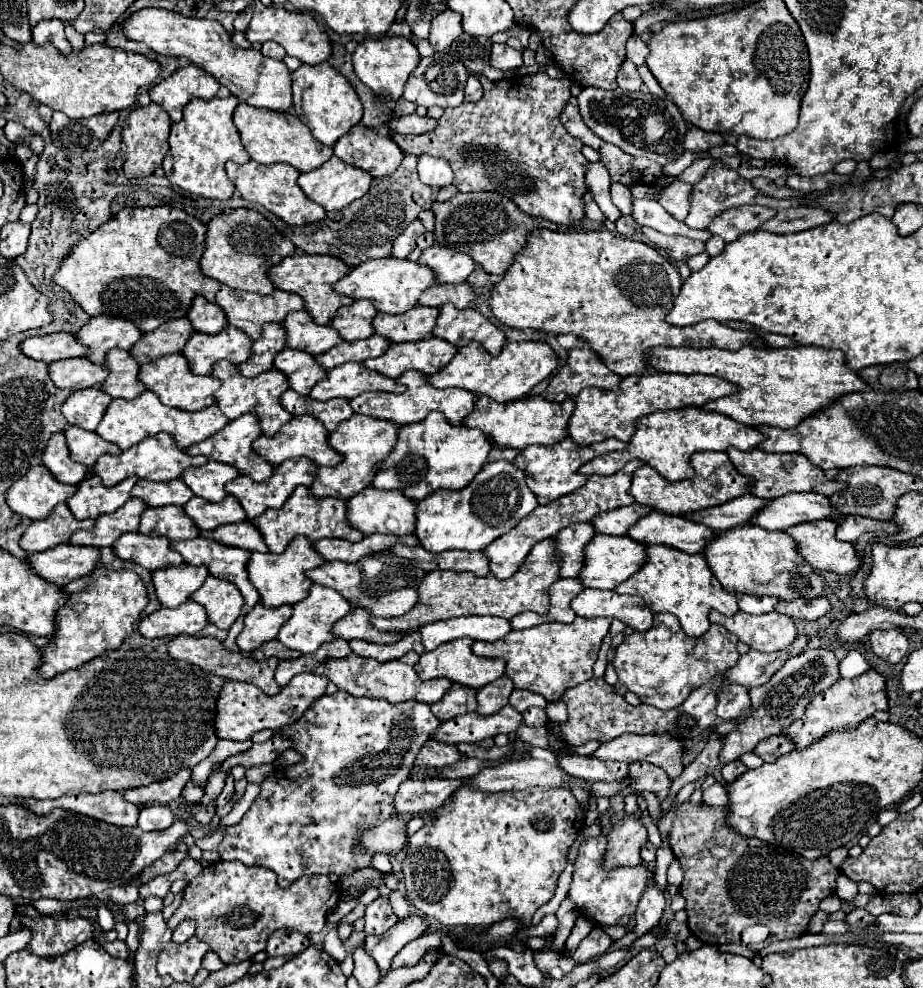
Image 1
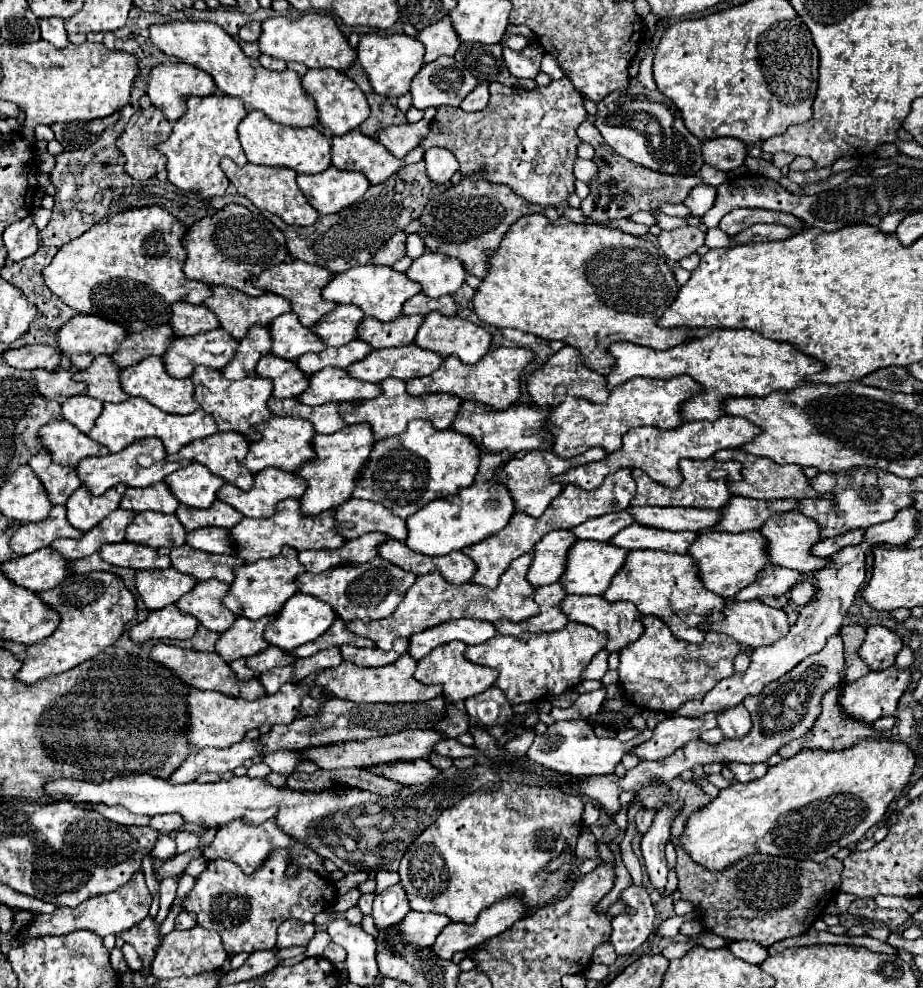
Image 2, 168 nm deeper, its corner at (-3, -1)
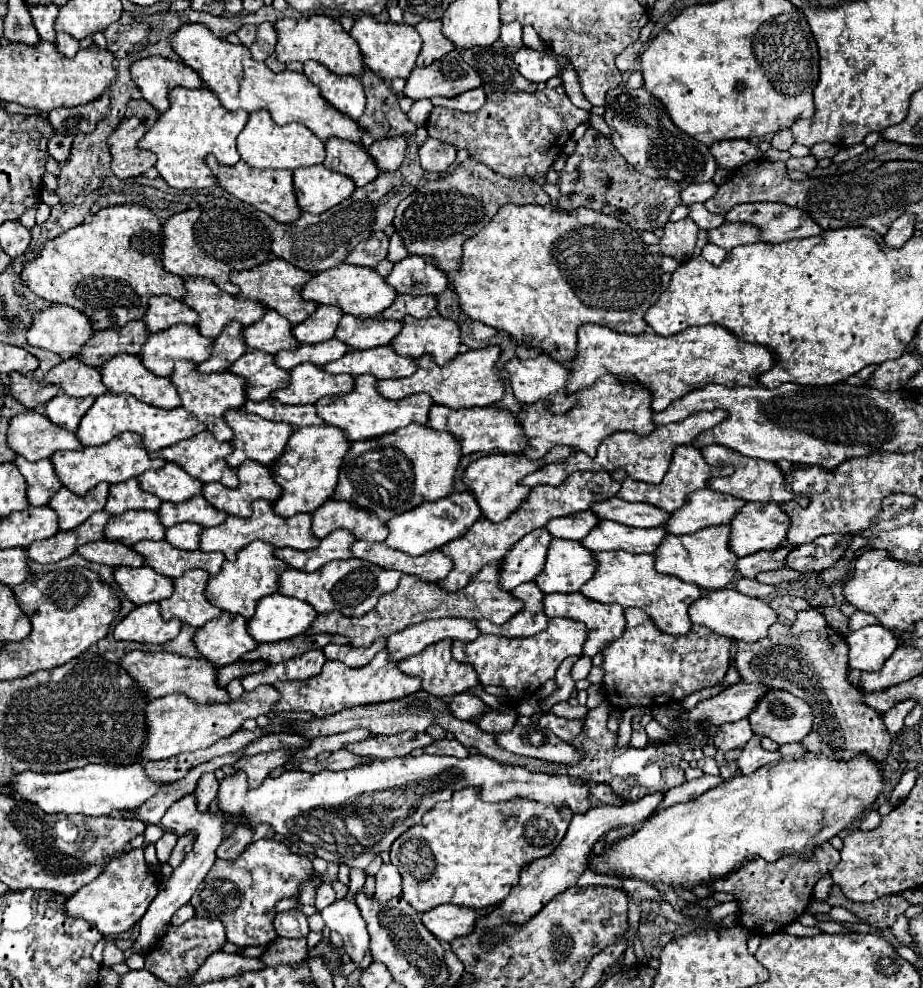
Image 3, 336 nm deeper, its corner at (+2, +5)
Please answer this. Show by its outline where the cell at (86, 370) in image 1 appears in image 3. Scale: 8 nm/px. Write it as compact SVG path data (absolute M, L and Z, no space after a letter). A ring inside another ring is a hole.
M12 372L10 382L12 382L10 392L12 392L14 400L18 400L28 410L34 410L34 408L46 404L60 392L58 386L42 386L40 382L32 380L30 374Z

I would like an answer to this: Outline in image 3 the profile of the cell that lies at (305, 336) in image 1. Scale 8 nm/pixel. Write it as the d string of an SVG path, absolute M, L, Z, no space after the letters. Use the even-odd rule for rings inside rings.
M268 310L258 322L242 330L242 338L248 348L262 350L266 354L276 354L278 350L298 348L296 338L292 336L292 326L278 312Z

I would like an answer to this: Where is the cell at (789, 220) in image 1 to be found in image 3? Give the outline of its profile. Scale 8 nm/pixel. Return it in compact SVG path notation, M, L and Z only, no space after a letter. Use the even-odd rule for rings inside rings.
M726 222L716 230L708 230L708 242L710 244L718 244L720 248L732 250L734 246L742 246L742 244L752 244L760 238L758 228L752 228L750 224L732 224Z

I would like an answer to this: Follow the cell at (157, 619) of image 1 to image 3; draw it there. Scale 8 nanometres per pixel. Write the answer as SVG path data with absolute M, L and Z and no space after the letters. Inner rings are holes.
M152 602L152 604L136 606L136 608L114 628L114 638L116 638L116 640L130 640L130 642L144 642L144 644L162 644L162 642L168 642L168 640L172 640L174 636L178 636L180 626L182 626L182 622L178 622L178 620L168 620L168 622L164 622L164 620L160 618L158 604Z

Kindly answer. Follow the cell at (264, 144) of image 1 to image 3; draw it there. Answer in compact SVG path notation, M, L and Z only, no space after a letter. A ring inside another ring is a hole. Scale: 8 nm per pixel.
M266 110L252 112L246 128L238 136L238 152L242 160L252 168L286 168L296 170L324 162L324 142L302 124L278 126Z

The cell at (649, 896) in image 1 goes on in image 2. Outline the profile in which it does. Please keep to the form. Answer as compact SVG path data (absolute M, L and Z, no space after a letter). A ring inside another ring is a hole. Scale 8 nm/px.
M673 802L671 806L659 810L655 814L653 826L641 840L641 852L645 860L645 868L649 874L649 882L655 890L665 888L667 884L667 860L665 860L665 844L669 840L669 826L671 818L681 810L681 802Z

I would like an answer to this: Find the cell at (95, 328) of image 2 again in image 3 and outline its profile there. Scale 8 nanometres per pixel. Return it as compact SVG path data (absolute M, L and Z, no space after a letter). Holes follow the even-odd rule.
M52 304L34 314L32 326L26 332L26 340L30 346L70 358L80 352L92 334L94 328L82 312L70 306Z

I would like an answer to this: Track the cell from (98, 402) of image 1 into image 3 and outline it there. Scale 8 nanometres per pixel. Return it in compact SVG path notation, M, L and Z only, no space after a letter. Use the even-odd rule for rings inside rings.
M58 394L44 408L46 408L46 416L50 418L50 422L54 422L60 428L74 432L82 420L82 416L94 404L94 400L96 400L94 396L70 398L66 394Z

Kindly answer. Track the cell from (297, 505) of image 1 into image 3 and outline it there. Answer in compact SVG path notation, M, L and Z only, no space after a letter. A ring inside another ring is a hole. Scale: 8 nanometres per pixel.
M254 500L252 504L252 516L250 518L236 518L236 516L228 516L226 522L222 526L214 526L214 528L206 528L200 534L200 550L206 552L222 552L226 556L226 560L234 560L236 552L242 550L244 546L248 546L254 540L262 540L274 548L294 548L294 550L312 550L318 548L320 540L316 540L310 534L310 524L312 524L312 516L310 514L296 514L292 518L282 518L278 516L268 500Z

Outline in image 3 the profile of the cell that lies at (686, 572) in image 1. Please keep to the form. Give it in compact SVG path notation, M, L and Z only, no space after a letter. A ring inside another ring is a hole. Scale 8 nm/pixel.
M596 552L596 572L590 582L580 588L590 600L606 602L606 604L620 604L624 608L634 606L642 608L650 620L658 626L664 634L688 634L692 622L688 620L688 606L700 598L700 588L688 584L676 576L658 574L654 570L654 556L652 554L630 554L630 552Z

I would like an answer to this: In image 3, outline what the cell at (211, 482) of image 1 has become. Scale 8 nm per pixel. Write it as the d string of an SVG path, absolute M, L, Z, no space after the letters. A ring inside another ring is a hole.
M166 462L160 470L148 470L142 476L138 476L138 484L144 492L150 492L160 500L168 502L188 500L200 494L202 490L200 480L192 480L192 476L186 476L182 468L170 462Z

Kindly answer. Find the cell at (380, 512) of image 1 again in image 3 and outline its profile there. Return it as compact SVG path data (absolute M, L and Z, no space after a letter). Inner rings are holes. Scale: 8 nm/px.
M328 500L312 514L312 536L322 540L338 528L344 528L352 532L356 540L366 542L384 542L388 536L386 524L382 524L378 516L360 510L350 502Z

